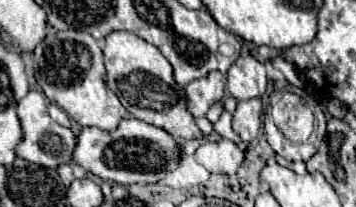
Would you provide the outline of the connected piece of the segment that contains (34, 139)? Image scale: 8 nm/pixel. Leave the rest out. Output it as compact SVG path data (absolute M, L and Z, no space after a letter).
M30 91L18 103L18 119L20 119L20 125L22 125L22 141L16 147L16 155L30 161L30 163L56 169L58 165L72 161L72 149L76 145L76 137L70 129L52 121L52 117L48 115L48 105L50 103L48 103L46 95L38 93L38 91Z

